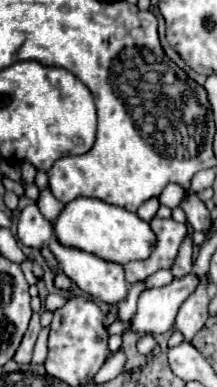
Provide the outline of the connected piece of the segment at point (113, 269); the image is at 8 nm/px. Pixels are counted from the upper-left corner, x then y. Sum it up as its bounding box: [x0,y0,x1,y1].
[48,239,128,305]

